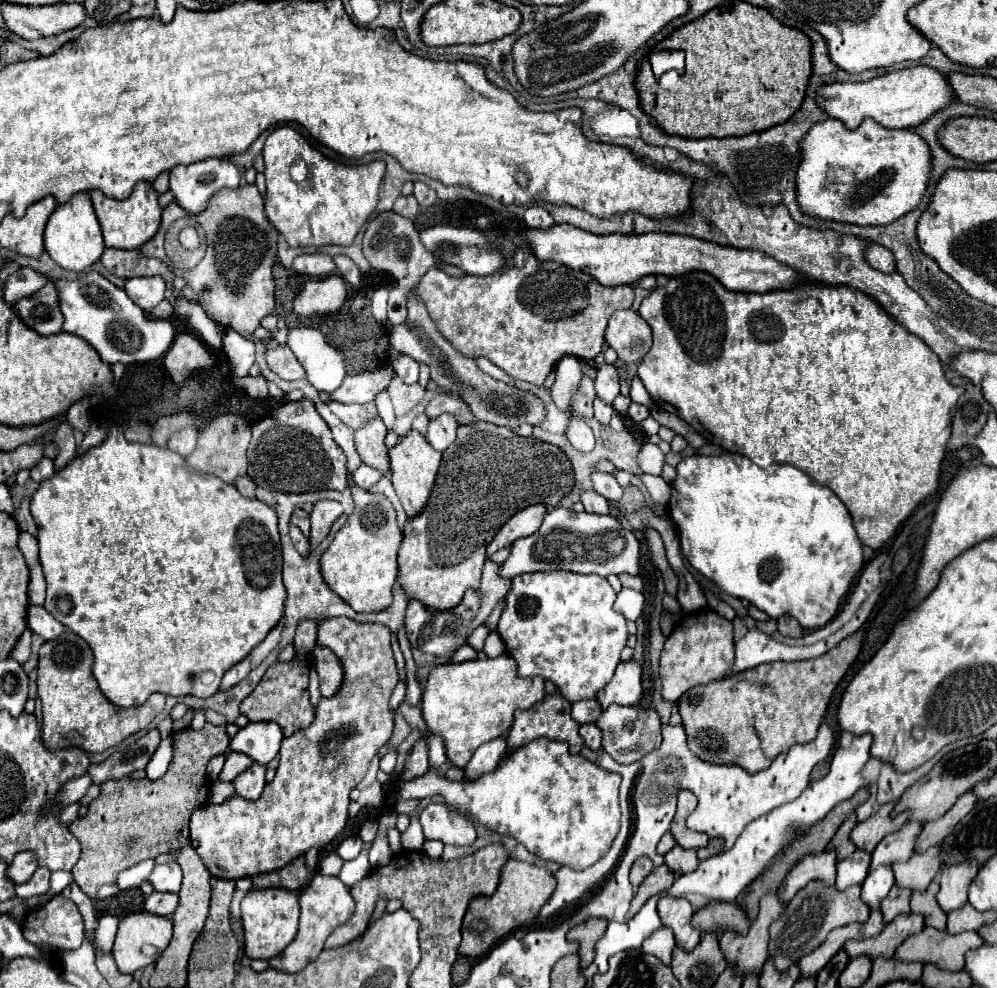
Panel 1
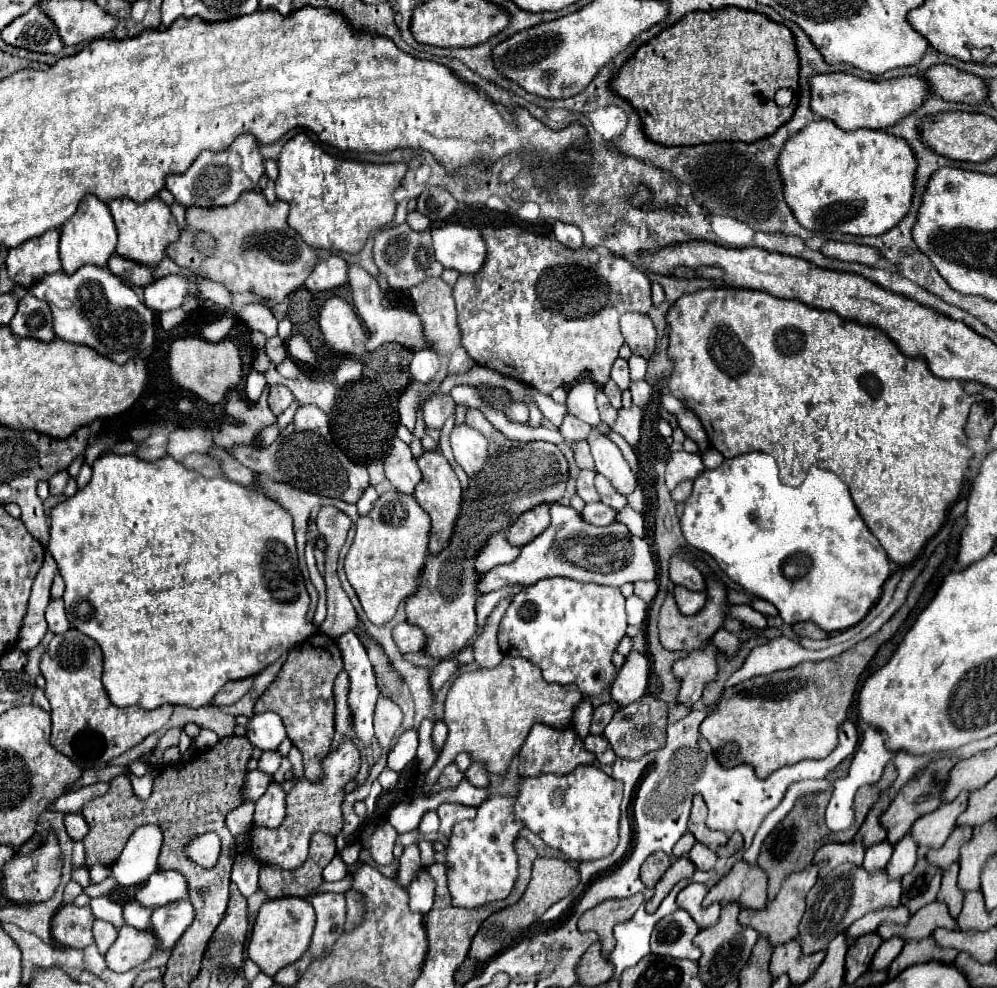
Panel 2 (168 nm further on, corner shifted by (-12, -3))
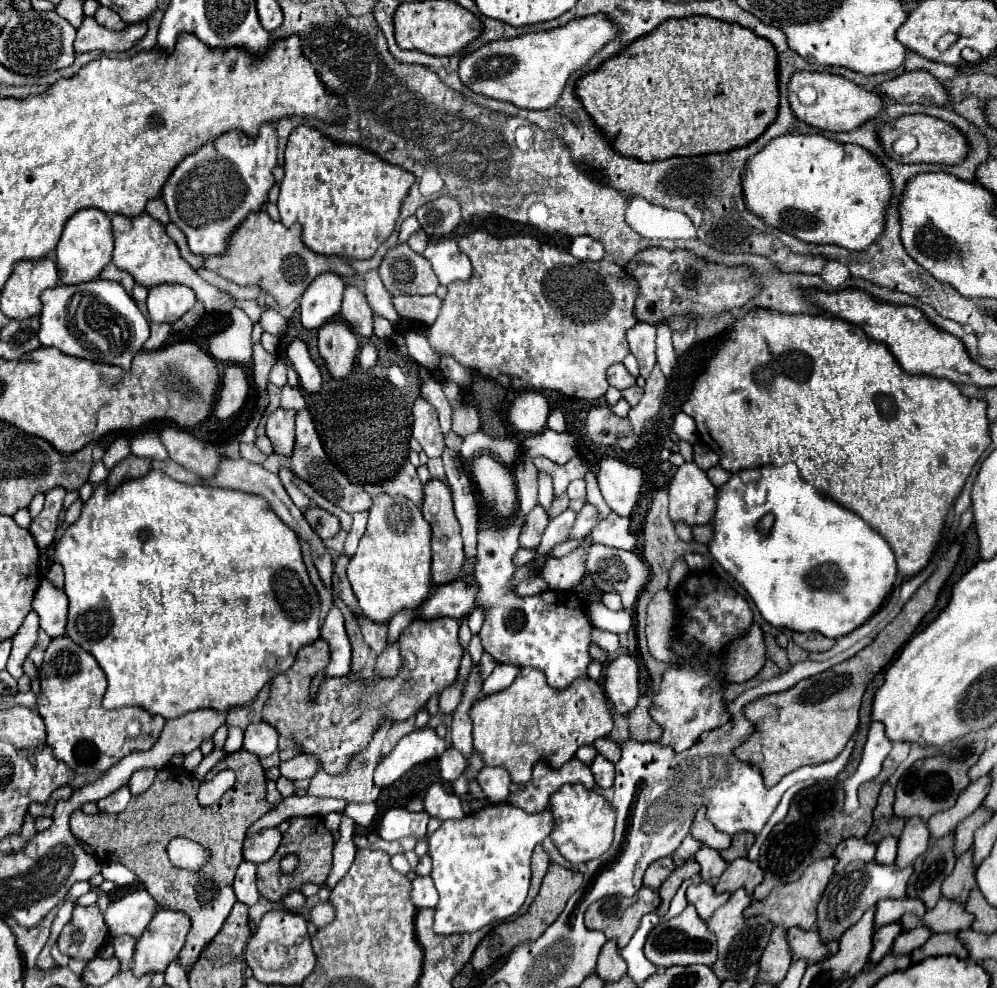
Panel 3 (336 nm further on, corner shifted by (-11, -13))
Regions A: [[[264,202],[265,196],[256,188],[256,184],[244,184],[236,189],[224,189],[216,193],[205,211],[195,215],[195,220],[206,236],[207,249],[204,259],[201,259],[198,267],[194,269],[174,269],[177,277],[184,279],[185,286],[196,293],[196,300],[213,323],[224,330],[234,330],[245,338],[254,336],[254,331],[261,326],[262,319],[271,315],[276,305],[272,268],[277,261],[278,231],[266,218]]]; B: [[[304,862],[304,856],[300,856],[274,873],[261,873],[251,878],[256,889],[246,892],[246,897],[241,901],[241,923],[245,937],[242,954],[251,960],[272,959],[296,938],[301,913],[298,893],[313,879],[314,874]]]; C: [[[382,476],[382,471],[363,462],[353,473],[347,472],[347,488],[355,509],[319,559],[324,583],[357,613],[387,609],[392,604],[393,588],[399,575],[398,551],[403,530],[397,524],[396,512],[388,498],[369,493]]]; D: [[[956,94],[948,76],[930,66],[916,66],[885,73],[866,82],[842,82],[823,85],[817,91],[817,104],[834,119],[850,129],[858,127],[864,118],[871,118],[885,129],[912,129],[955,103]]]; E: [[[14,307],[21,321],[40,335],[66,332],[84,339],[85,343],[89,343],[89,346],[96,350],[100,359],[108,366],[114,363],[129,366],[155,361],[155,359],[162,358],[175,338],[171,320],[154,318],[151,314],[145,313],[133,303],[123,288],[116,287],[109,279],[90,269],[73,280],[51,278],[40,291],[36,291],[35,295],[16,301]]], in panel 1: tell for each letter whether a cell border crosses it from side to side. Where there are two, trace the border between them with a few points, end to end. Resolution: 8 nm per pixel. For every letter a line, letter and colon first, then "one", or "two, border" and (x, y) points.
A: one
B: two, border (256, 889), (277, 886), (289, 888), (297, 893)
C: two, border (352, 473), (353, 481), (358, 486), (368, 490)
D: one
E: two, border (50, 280), (55, 284), (58, 291), (59, 305), (62, 312), (61, 328), (63, 331)

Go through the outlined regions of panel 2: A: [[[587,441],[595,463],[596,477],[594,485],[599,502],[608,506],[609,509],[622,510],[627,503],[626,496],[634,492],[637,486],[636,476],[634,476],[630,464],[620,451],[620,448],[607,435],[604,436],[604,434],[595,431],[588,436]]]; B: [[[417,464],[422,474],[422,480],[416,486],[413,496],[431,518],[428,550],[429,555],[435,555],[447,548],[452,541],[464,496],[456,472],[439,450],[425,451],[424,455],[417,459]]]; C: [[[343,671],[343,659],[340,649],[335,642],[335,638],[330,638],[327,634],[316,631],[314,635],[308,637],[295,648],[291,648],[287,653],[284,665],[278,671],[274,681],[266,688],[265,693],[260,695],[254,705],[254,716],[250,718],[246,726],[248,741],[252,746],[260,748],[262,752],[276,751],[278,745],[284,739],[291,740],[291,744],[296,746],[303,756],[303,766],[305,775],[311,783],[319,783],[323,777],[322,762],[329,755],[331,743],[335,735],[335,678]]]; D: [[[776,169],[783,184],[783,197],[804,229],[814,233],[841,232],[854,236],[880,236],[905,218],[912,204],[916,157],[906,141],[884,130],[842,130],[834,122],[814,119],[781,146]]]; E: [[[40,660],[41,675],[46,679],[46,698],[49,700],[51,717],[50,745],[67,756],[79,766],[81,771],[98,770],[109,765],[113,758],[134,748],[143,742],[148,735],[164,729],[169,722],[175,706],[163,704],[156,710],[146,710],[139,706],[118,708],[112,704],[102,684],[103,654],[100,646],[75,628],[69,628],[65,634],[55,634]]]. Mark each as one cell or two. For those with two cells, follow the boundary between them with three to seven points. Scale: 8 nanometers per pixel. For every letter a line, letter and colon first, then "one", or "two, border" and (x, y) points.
A: two, border (596, 472), (602, 475), (625, 497)
B: one
C: two, border (255, 714), (261, 713), (264, 710), (275, 711), (283, 723), (287, 738)
D: one
E: one

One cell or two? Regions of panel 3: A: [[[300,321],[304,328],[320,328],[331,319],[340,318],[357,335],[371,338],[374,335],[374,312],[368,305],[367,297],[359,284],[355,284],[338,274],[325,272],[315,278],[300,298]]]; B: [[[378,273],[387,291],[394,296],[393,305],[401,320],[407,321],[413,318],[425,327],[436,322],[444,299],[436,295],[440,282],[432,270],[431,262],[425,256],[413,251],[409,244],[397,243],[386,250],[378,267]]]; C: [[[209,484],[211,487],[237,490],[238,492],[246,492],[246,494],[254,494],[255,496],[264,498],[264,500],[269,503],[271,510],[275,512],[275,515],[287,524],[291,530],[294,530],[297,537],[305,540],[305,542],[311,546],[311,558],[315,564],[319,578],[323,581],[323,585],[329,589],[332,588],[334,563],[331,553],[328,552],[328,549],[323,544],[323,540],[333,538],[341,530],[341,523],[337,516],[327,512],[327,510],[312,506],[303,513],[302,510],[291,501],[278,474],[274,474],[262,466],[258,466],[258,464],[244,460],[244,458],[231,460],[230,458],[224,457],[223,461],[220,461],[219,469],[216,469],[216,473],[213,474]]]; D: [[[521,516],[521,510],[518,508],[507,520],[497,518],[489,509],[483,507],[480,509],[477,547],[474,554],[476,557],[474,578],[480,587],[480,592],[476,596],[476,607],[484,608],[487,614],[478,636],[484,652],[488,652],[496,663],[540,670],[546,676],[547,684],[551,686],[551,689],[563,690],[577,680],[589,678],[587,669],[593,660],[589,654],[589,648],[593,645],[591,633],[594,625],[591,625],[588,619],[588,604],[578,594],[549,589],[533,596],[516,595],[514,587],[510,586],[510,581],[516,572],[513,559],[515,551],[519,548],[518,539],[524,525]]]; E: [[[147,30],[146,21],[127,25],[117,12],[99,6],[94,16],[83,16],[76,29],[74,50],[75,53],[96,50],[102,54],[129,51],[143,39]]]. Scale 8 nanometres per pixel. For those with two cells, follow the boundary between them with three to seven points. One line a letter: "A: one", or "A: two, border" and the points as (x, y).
A: two, border (349, 281), (342, 293), (339, 317)
B: two, border (435, 294), (401, 294), (394, 296)
C: two, border (304, 513), (306, 522), (323, 539)
D: one
E: two, border (94, 16), (99, 23), (109, 29), (119, 30), (128, 25)

